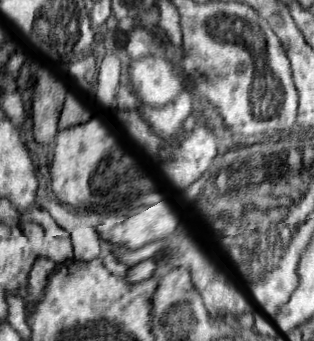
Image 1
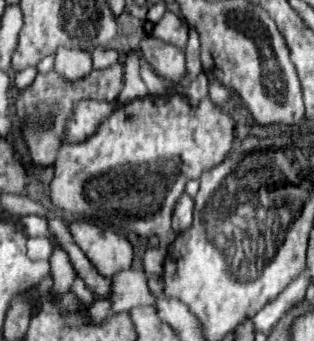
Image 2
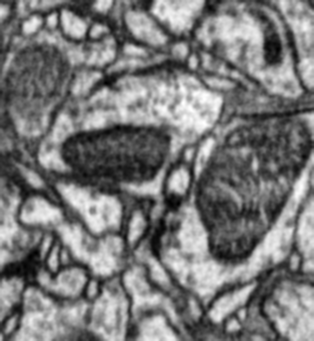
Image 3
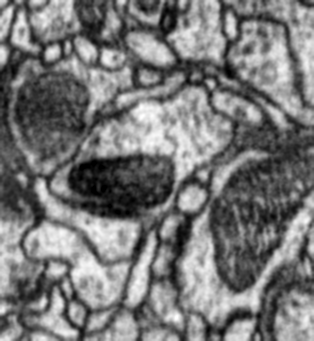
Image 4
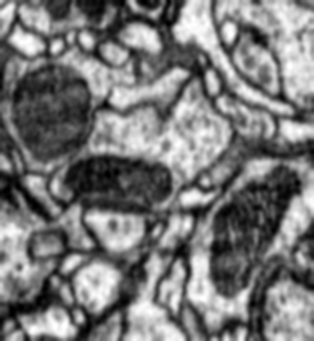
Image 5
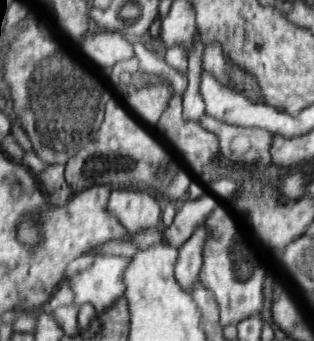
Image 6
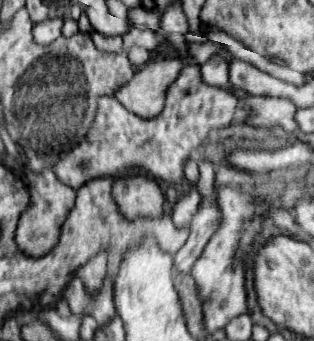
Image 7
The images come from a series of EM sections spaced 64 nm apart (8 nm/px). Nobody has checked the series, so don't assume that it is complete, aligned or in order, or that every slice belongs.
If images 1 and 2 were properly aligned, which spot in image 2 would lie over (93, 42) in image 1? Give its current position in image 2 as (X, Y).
(114, 35)

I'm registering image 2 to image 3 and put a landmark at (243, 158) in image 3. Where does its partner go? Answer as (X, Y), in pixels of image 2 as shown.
(251, 186)

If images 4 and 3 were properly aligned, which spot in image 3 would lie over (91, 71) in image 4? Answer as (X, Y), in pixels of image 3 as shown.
(78, 41)

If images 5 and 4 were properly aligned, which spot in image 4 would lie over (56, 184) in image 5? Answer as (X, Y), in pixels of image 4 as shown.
(54, 185)

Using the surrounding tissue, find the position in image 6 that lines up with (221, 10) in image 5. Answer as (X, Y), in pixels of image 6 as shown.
(208, 22)

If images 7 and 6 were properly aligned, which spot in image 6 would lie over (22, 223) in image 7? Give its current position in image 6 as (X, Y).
(19, 218)

